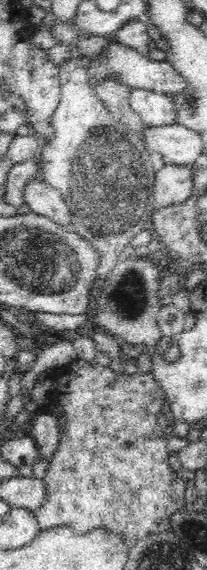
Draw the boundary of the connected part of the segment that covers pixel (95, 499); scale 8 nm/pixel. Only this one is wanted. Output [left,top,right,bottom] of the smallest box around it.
[34,358,188,543]

